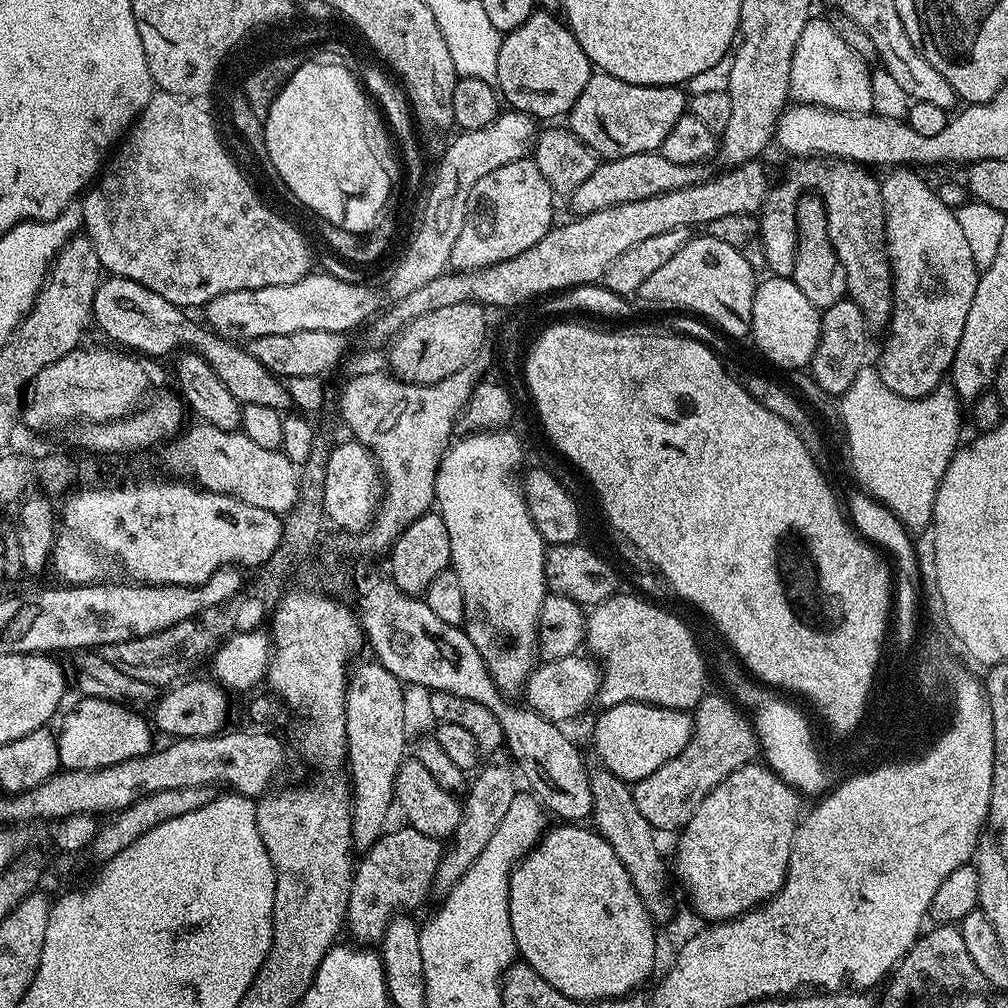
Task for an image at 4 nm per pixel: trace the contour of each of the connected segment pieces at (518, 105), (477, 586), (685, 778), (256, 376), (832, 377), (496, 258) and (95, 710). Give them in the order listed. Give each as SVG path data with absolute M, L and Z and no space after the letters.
M548 10L533 11L513 32L501 39L498 50L498 78L495 87L517 112L525 112L537 121L552 122L555 116L567 117L578 94L586 90L594 65L582 50L578 38L559 15Z
M512 430L464 434L449 447L440 459L440 469L436 475L434 508L442 522L446 522L452 555L450 567L462 581L462 595L466 602L462 625L464 633L478 648L500 691L512 694L527 685L540 660L540 611L546 595L546 545L542 534L538 534L538 526L534 526L530 518L528 501L524 499L521 485L516 480L516 471L524 460L524 444L508 431Z
M706 694L694 709L694 731L686 750L658 766L654 774L635 781L632 793L638 811L653 828L675 833L698 810L701 802L734 770L753 763L761 751L748 712L727 695Z
M114 275L101 279L92 303L92 320L113 340L113 345L149 358L171 357L179 350L197 352L206 358L210 370L222 378L226 390L238 398L240 405L274 406L281 410L293 407L281 377L266 370L266 366L262 366L262 362L239 343L225 340L203 323L195 324L188 316L191 315L185 309L174 306L174 302L166 302L166 298L154 294L154 290L146 290L146 286L130 278Z
M852 299L839 300L834 306L823 309L820 318L820 340L810 363L810 373L812 372L822 391L829 392L833 398L844 395L850 382L854 382L858 370L866 366L864 355L868 352L868 332L870 333L870 325Z
M530 158L515 160L506 166L498 166L498 170L490 170L490 174L486 174L486 178L478 178L478 182L474 182L474 190L470 190L468 217L458 239L454 241L454 250L450 250L451 267L456 270L489 268L491 264L501 264L522 254L522 250L530 250L530 246L534 246L534 242L541 240L554 226L552 200L554 193L550 182L542 178L542 170L538 170Z
M97 697L80 698L76 709L58 728L58 758L61 769L69 772L94 770L126 762L130 758L146 756L153 751L152 732L149 721L139 711L114 701L99 700Z

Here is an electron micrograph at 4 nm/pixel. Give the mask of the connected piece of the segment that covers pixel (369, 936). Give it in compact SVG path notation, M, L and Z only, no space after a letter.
M412 827L385 831L361 855L364 856L361 860L359 857L352 874L346 921L347 931L352 931L351 939L364 946L375 945L384 937L391 920L401 914L415 913L415 908L422 907L434 892L438 866L445 854L445 845L439 839L427 837Z

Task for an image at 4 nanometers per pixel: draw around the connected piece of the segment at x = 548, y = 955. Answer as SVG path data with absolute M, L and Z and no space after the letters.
M564 822L559 825L561 828L549 827L540 843L512 869L512 877L508 879L508 922L510 929L510 940L520 947L523 963L529 964L554 990L566 994L575 1000L614 1000L618 996L627 996L635 993L636 988L652 972L656 964L656 932L654 921L648 915L642 898L638 898L638 890L634 890L634 882L630 882L630 874L626 874L626 866L618 862L618 854L600 837L599 832L588 826L581 826L576 822Z

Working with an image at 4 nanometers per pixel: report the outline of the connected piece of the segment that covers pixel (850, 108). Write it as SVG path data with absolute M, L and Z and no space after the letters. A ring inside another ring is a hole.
M810 18L802 30L802 38L798 38L798 46L794 50L794 58L790 66L789 97L798 104L812 104L815 108L829 108L835 112L858 112L868 114L873 111L871 102L871 78L869 61L858 58L838 34L834 34L834 26L827 19Z

